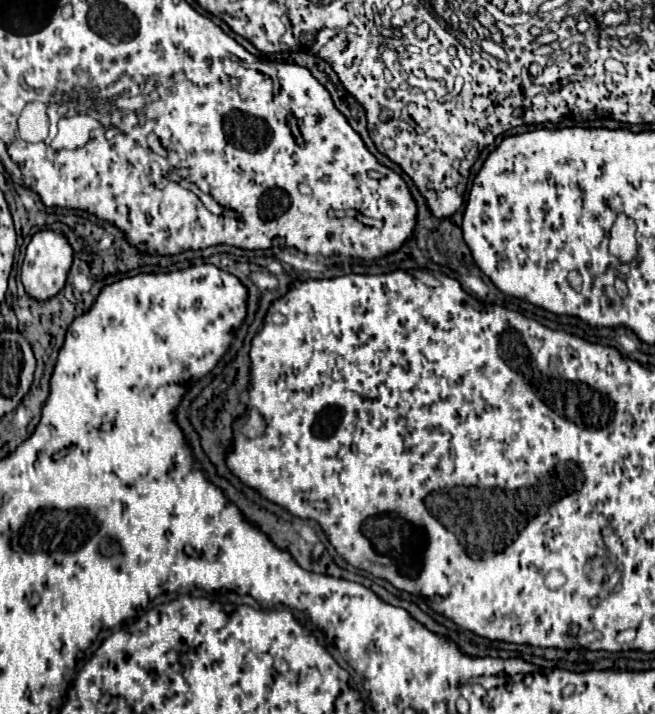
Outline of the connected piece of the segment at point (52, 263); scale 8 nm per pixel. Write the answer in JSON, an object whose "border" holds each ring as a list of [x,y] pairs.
{"border":[[[60,230],[36,232],[26,248],[26,256],[22,262],[22,276],[20,278],[22,278],[26,292],[36,300],[48,300],[48,298],[56,296],[66,284],[66,276],[72,266],[72,258],[74,258],[74,248],[70,246],[68,238]]]}

